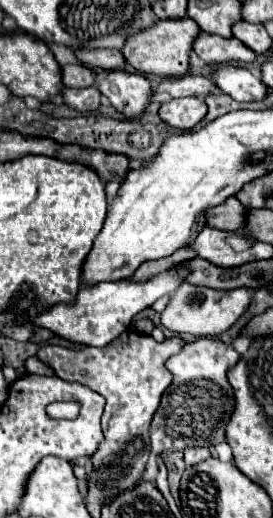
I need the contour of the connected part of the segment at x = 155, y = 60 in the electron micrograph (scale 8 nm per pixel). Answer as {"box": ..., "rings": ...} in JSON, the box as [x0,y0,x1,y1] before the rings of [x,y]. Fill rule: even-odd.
{"box":[122,16,200,78],"rings":[[[188,16],[180,20],[160,20],[150,30],[142,30],[142,34],[136,34],[136,38],[130,38],[130,42],[126,42],[122,52],[126,62],[134,66],[140,74],[182,78],[190,72],[190,50],[198,34],[200,34],[200,28]]]}

